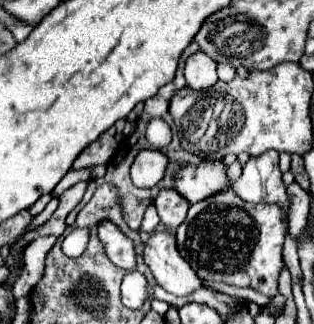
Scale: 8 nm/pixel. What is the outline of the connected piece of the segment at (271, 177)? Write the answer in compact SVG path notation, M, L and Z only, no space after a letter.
M273 149L249 159L243 167L243 175L233 183L233 189L243 201L279 203L289 211L289 199L279 171L279 153Z

